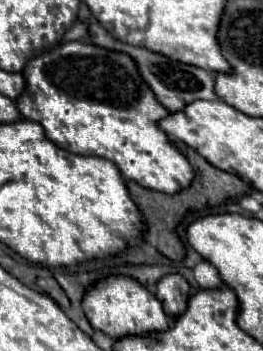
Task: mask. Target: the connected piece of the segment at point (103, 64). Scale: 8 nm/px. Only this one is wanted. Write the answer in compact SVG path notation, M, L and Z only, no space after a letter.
M64 42L56 48L32 58L24 68L26 90L16 100L20 114L26 120L38 122L46 136L60 148L80 154L80 156L100 156L114 162L120 172L138 182L140 186L164 194L176 194L188 190L194 180L194 168L188 158L174 146L164 130L158 128L158 122L170 112L158 102L146 80L140 76L132 56L116 50L106 50L90 42Z

